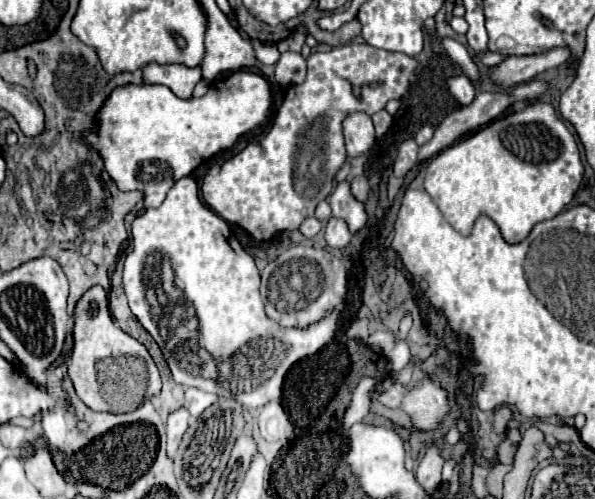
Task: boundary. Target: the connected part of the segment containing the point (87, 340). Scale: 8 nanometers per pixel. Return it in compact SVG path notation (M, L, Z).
M99 285L87 289L75 305L73 351L67 369L79 399L93 411L127 413L137 409L145 397L161 389L159 371L151 355L137 339L115 325L107 307L107 293Z

